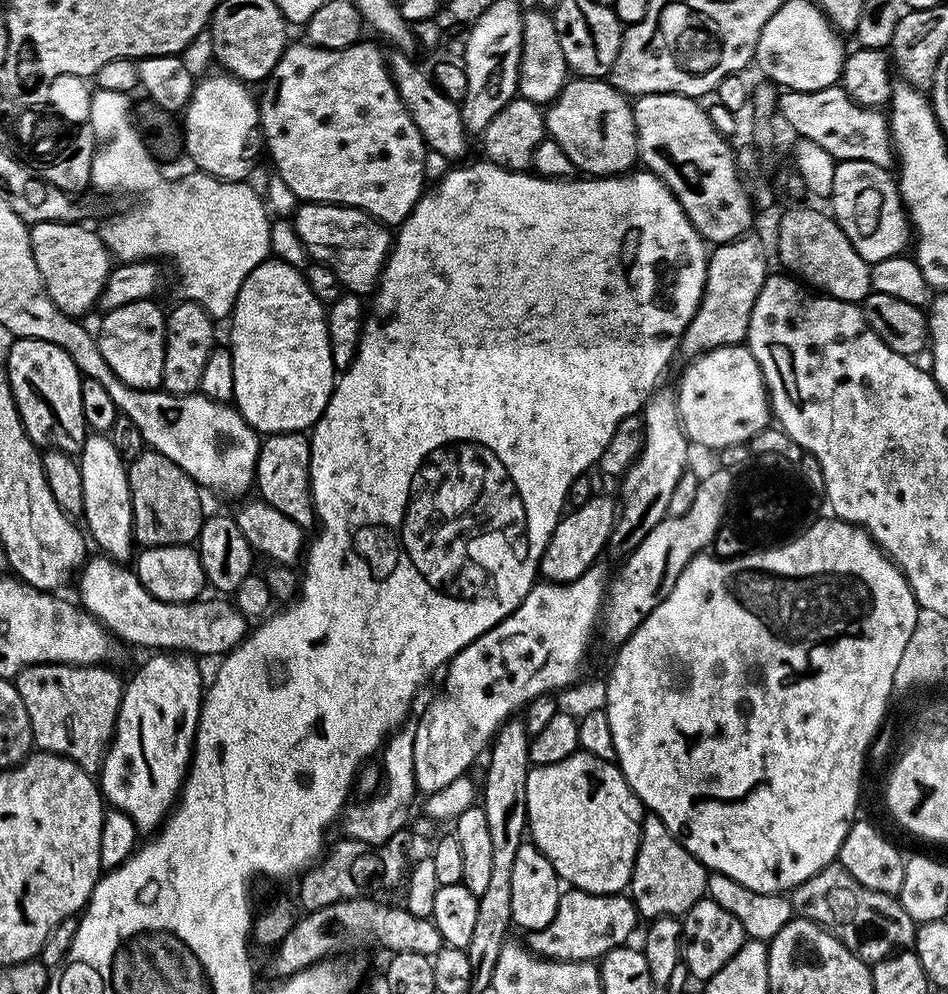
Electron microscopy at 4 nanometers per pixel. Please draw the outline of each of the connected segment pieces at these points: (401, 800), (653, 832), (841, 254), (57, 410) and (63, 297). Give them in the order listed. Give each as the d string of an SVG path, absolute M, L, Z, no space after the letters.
M408 720L385 741L380 754L380 759L382 758L380 770L383 776L380 794L365 799L368 800L365 804L352 802L345 807L342 813L342 824L344 820L342 832L345 837L358 839L364 843L381 844L405 829L412 800L418 794L414 782L414 737L416 734L416 721Z
M648 814L640 827L640 845L632 871L630 899L636 911L645 921L660 917L683 917L700 900L705 899L708 890L709 869L662 822L662 818Z
M794 204L794 207L785 209L780 222L776 256L787 271L800 275L809 287L840 301L861 303L871 291L871 265L856 252L829 213L802 205L806 204Z
M16 338L11 341L12 349L8 352L8 377L14 390L14 402L18 406L18 414L26 426L26 434L41 449L57 448L67 456L79 457L90 429L85 424L82 410L82 374L76 369L74 358L66 354L64 348L45 340L25 340Z
M33 224L30 228L34 262L44 279L44 288L49 298L58 306L60 312L73 318L84 318L93 307L97 307L104 292L104 283L108 281L110 271L110 253L104 241L88 226L75 224Z

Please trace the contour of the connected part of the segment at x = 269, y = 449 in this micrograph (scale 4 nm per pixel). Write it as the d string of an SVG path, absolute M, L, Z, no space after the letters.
M274 432L263 437L256 463L256 483L259 499L265 500L274 510L282 510L286 518L294 518L301 528L308 530L316 520L312 507L310 486L310 450L312 445L304 432Z

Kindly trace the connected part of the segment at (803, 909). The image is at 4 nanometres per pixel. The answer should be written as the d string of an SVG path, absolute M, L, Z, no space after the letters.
M838 862L828 864L818 874L806 878L797 888L791 889L793 913L801 920L812 920L816 924L823 924L829 932L833 932L845 946L856 953L859 960L871 966L893 955L897 950L905 946L915 945L917 923L906 914L906 910L900 905L899 899L891 892L879 892L870 890L870 886L862 886L854 874L850 874Z

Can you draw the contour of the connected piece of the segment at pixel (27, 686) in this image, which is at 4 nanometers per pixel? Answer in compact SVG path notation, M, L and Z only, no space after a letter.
M31 664L14 677L22 706L30 714L35 747L65 756L82 771L99 773L112 743L125 681L104 664Z

